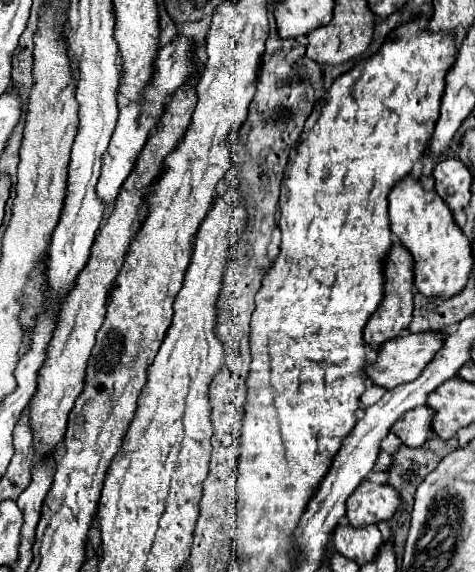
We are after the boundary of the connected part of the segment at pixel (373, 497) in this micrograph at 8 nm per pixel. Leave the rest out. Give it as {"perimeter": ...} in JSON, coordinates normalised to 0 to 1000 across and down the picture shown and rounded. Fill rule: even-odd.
{"perimeter":[[[766,841],[728,876],[728,907],[741,921],[762,921],[825,907],[842,883],[838,858],[821,848]]]}

